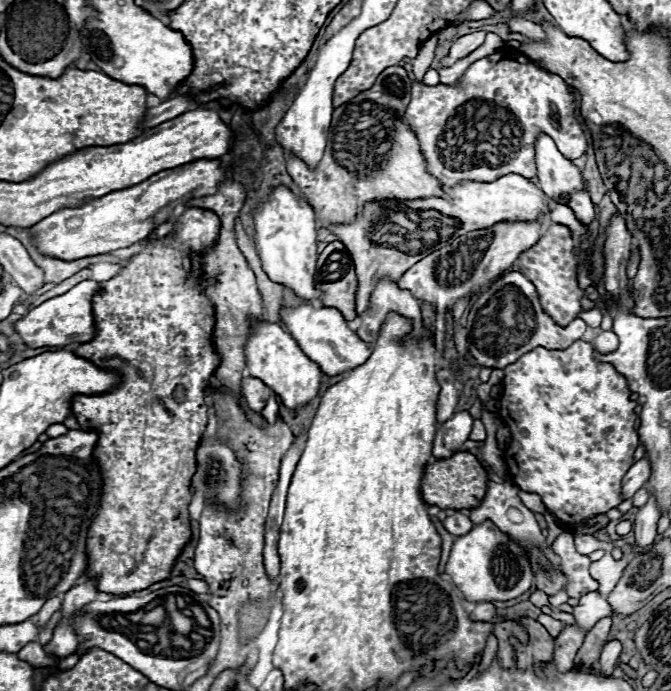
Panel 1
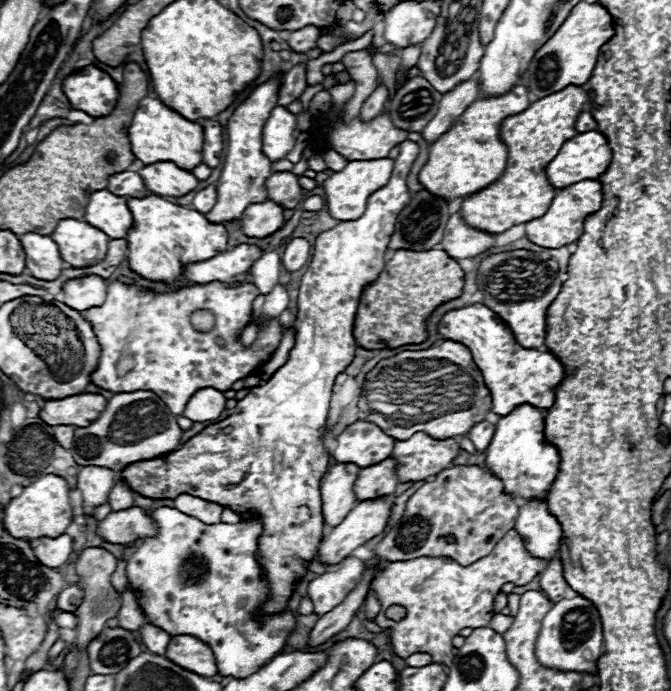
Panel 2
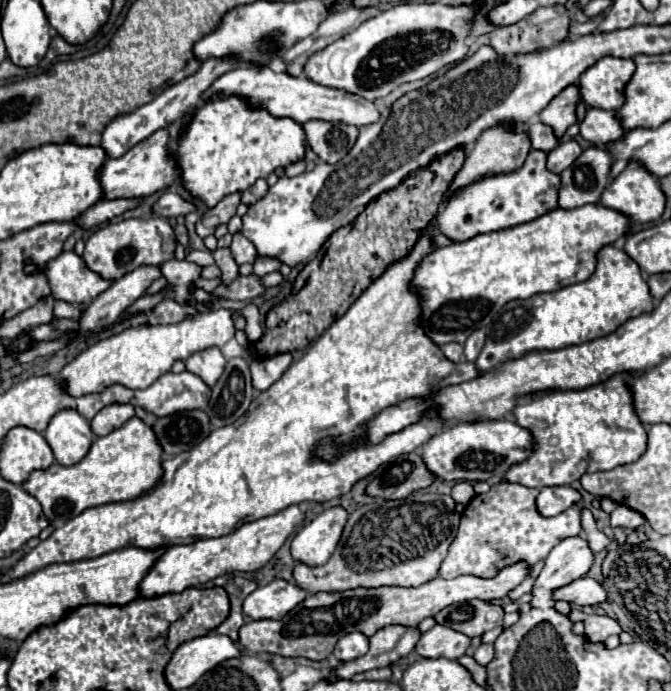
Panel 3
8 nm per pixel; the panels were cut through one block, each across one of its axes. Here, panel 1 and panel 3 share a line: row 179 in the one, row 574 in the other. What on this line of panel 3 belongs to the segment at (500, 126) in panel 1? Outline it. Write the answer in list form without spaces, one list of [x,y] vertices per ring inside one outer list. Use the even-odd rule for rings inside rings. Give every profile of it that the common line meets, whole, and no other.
[[[510,482],[494,484],[490,492],[474,496],[464,508],[456,538],[448,548],[448,556],[442,562],[438,576],[446,580],[454,576],[490,578],[494,572],[498,572],[498,568],[506,568],[506,564],[516,564],[518,560],[526,560],[530,566],[534,566],[536,562],[544,560],[546,552],[550,552],[560,540],[566,536],[578,536],[582,532],[582,506],[574,504],[554,518],[544,518],[536,510],[536,496],[536,488]]]

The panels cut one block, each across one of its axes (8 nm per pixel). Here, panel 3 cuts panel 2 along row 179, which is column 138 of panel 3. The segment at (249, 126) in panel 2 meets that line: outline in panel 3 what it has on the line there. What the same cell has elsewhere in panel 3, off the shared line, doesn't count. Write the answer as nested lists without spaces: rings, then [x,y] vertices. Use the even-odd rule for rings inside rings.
[[[150,216],[150,218],[132,218],[116,224],[106,224],[98,228],[86,242],[84,262],[90,270],[98,272],[102,278],[118,280],[124,274],[140,268],[140,266],[160,266],[166,260],[174,258],[176,234],[166,218]]]

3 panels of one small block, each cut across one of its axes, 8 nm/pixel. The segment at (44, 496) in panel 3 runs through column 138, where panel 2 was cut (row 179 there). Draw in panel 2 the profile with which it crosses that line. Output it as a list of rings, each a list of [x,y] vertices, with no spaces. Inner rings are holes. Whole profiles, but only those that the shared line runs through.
[[[514,86],[502,96],[480,96],[476,98],[458,122],[442,134],[436,142],[428,146],[428,160],[420,168],[418,180],[432,194],[444,194],[444,198],[464,198],[496,182],[506,168],[506,146],[500,142],[500,124],[504,118],[514,116],[530,106],[528,90],[524,86]]]

